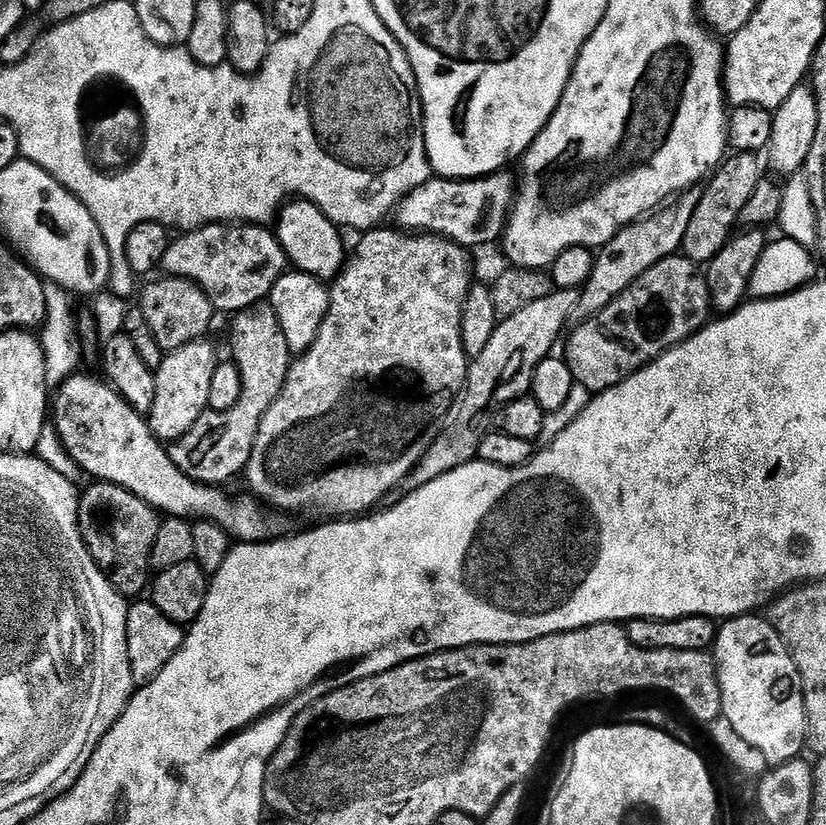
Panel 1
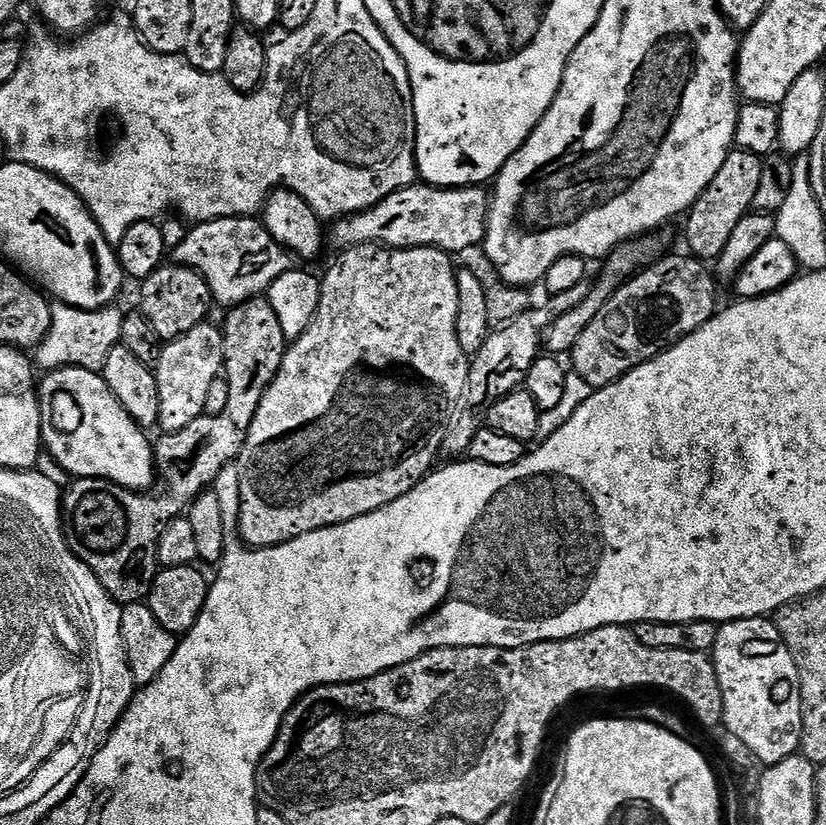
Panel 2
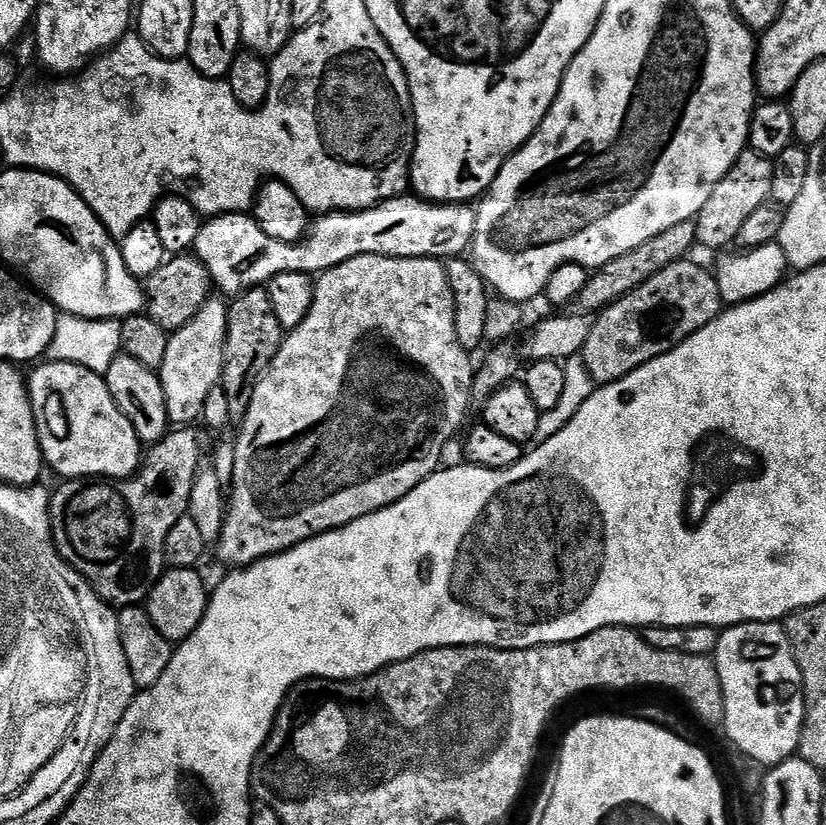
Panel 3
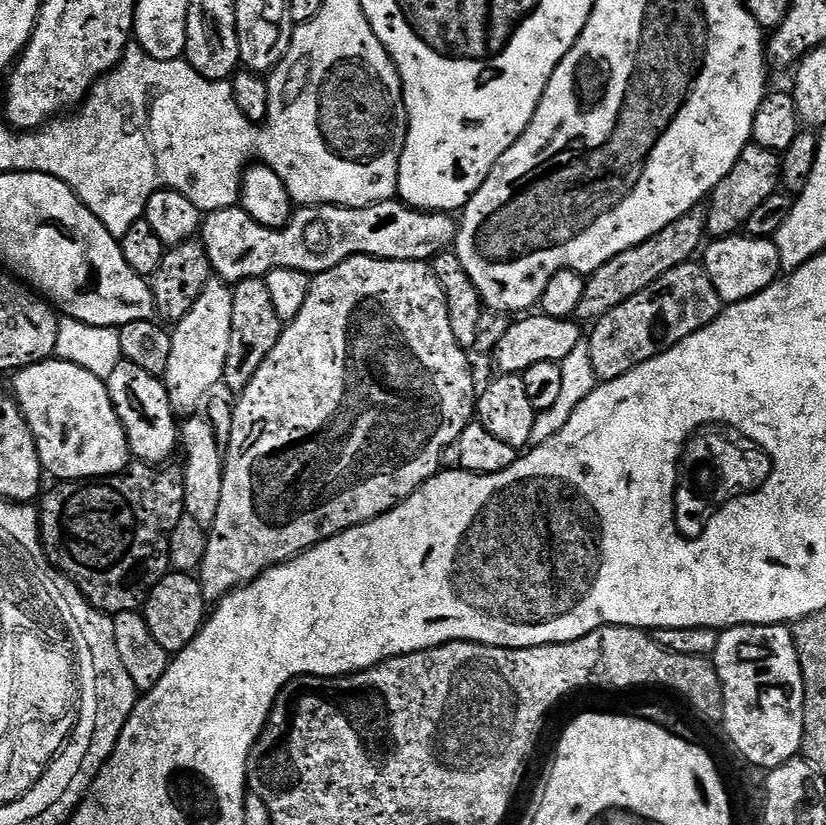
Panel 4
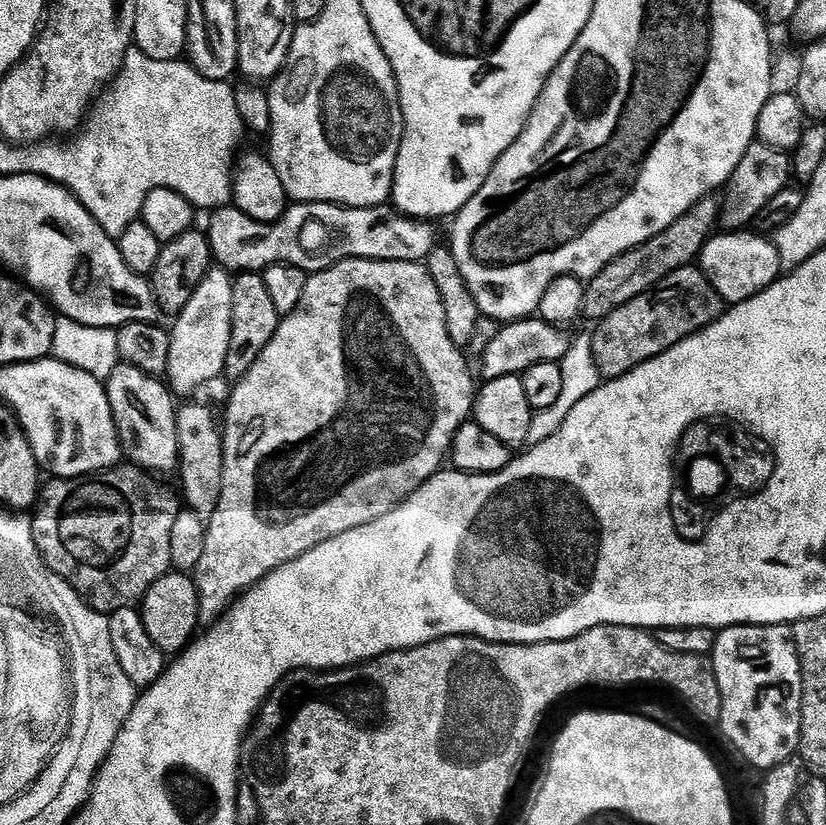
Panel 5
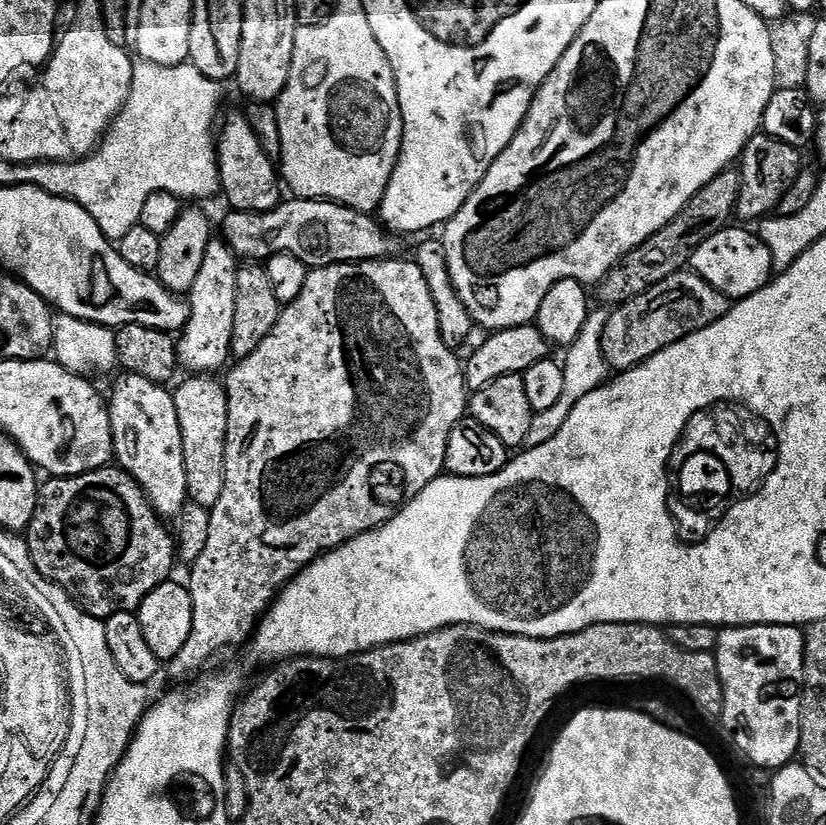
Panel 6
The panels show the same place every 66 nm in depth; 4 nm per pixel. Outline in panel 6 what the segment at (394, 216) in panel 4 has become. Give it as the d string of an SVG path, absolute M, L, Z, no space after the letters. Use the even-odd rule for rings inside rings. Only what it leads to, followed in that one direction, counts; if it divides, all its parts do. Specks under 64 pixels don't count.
M285 199L277 208L269 212L237 212L227 213L224 220L222 239L237 257L244 262L266 262L272 256L285 252L298 262L302 262L310 270L325 268L331 264L354 264L357 260L382 260L393 255L396 244L391 235L375 215L367 212L356 212L344 204L333 204L330 200Z

